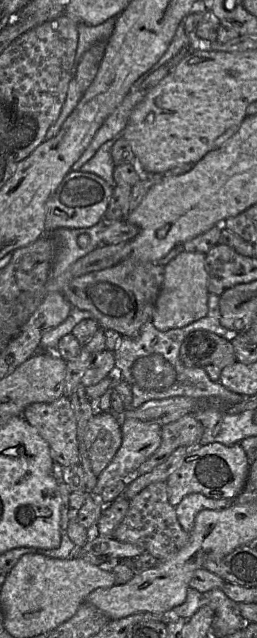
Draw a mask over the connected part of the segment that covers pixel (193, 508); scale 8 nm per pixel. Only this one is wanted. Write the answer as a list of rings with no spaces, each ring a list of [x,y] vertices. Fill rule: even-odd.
[[[200,493],[186,495],[175,507],[177,519],[184,531],[190,533],[194,528],[196,515],[205,509],[222,510],[231,505],[231,500],[211,499]]]

